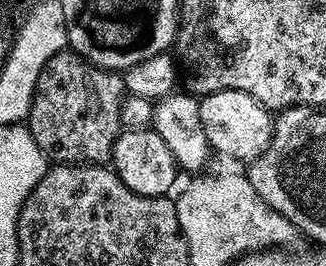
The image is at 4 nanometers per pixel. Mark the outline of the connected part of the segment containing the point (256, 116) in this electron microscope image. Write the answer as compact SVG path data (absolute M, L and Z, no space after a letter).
M220 90L204 95L200 104L199 116L203 120L203 132L216 153L218 150L229 158L238 158L242 164L248 164L269 147L275 118L263 103L255 100L255 96L238 90Z

